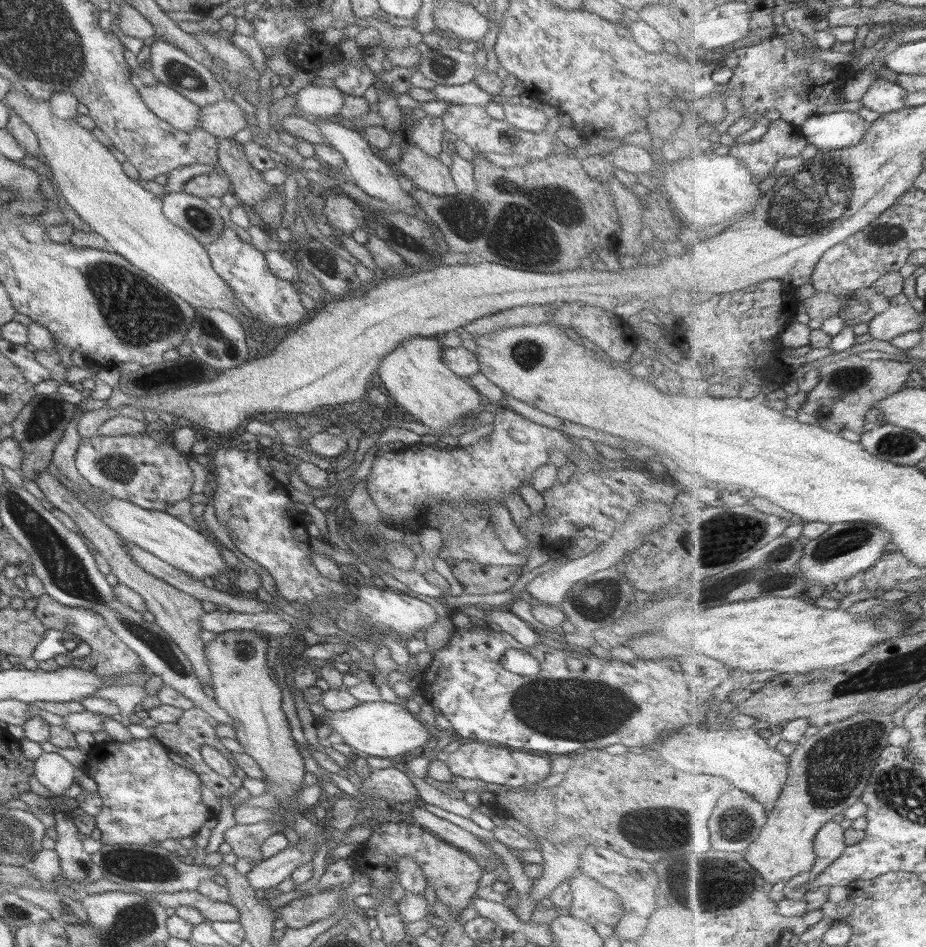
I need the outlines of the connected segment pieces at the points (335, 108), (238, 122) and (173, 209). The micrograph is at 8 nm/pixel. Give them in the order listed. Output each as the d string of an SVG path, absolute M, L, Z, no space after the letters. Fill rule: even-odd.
M306 85L293 94L300 115L309 120L337 119L343 93L335 86Z
M221 99L213 104L200 107L198 128L215 138L232 138L235 132L246 126L246 114L232 99Z
M171 192L160 199L163 216L171 224L186 230L204 248L211 244L224 228L217 209L209 207L201 198L182 192Z

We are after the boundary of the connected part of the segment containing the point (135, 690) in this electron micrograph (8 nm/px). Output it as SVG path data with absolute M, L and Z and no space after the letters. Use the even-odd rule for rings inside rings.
M139 681L135 685L102 686L92 696L113 701L119 707L118 714L125 724L128 716L133 712L133 707L145 697L143 684L143 681Z

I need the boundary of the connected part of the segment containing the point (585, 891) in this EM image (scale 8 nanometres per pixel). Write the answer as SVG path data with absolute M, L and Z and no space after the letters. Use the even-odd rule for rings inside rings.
M579 874L569 879L569 894L571 904L568 916L587 925L615 927L623 915L621 900L587 876Z

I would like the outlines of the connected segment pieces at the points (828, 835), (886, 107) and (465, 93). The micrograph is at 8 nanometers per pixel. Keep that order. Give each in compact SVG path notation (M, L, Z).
M839 822L827 823L814 840L814 851L817 853L817 863L813 866L816 876L824 872L839 856L845 852L846 829Z
M876 77L861 102L869 110L885 114L907 107L906 96L909 93L900 84Z
M473 81L455 86L443 86L441 84L432 88L436 99L448 102L450 105L475 105L485 107L492 100L490 94L483 92Z

